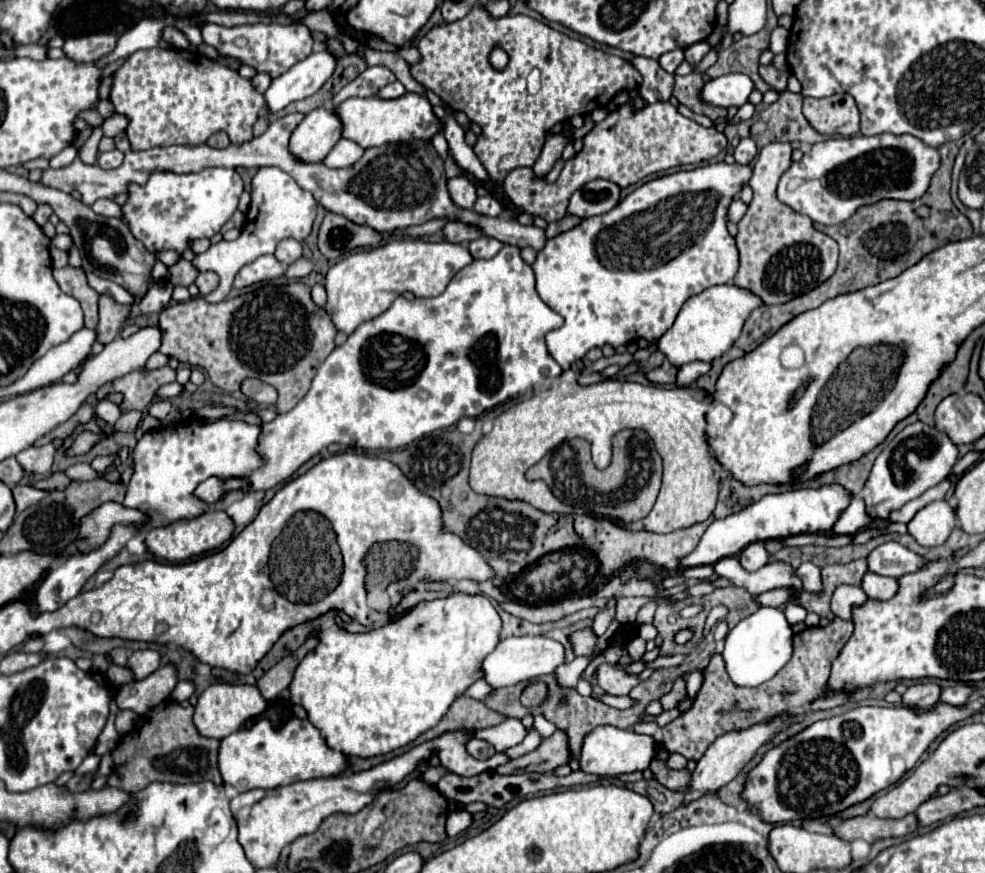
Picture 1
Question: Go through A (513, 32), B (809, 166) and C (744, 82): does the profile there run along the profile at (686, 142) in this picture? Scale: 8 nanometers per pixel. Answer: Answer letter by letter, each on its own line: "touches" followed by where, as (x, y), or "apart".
A: touches (516, 169)
B: apart
C: apart

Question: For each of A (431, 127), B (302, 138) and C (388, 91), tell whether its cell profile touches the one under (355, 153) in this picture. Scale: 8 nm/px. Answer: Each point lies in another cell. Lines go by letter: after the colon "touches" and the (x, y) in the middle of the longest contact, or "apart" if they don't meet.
A: touches (354, 142)
B: touches (330, 150)
C: apart

